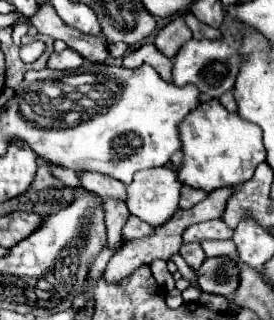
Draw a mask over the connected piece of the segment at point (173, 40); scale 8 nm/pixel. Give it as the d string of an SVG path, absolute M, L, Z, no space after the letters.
M178 16L174 18L170 24L166 24L158 34L156 34L156 40L154 40L154 46L168 58L174 58L176 52L182 48L184 42L188 42L192 38L192 32L190 28L186 26L184 18Z

